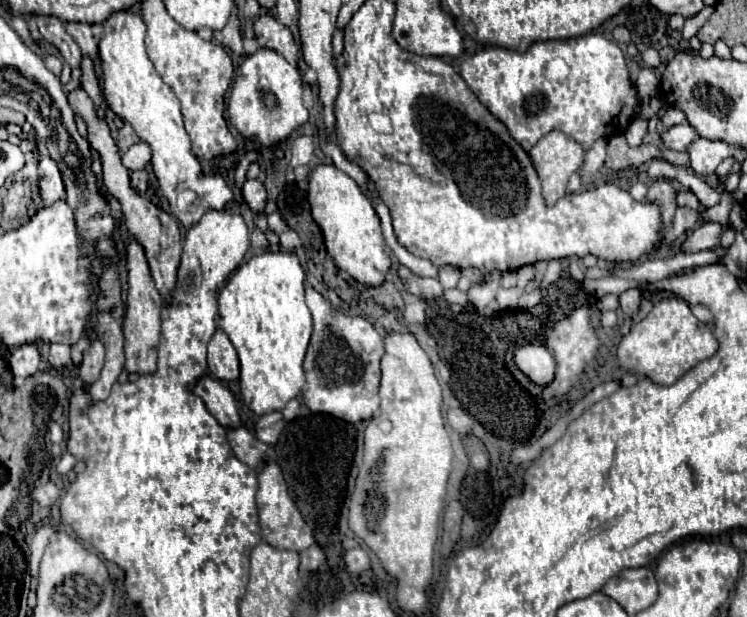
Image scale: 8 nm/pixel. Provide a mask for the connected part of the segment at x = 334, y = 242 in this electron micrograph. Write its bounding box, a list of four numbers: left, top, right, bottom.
[309,164,393,286]

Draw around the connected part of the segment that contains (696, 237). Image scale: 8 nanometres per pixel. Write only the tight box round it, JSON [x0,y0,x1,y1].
[677,222,723,252]

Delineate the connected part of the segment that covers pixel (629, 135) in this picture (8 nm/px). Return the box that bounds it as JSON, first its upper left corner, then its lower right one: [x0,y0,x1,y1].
[625,118,647,146]

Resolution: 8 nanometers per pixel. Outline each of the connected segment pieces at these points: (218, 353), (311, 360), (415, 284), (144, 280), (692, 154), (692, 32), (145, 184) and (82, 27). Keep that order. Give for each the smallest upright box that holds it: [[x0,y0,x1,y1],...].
[[207,328,239,382],[303,288,383,424],[399,266,443,298],[123,240,161,374],[689,138,731,176],[681,6,714,40],[131,170,149,192],[65,22,103,58]]

